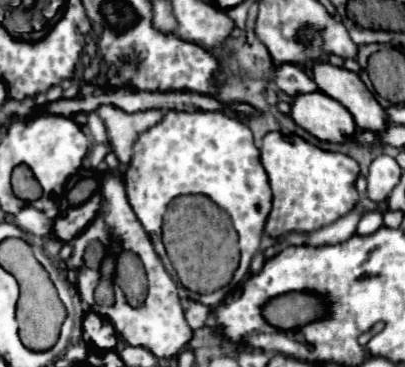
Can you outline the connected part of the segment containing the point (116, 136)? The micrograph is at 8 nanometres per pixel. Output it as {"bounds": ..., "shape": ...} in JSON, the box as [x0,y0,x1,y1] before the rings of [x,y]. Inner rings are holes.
{"bounds":[97,105,163,167],"shape":[[[101,105],[97,109],[97,115],[105,123],[109,145],[123,167],[129,165],[131,147],[133,147],[133,141],[139,137],[139,133],[147,131],[149,127],[157,125],[163,119],[163,111],[159,109],[125,113],[119,107],[109,107],[109,105]]]}

